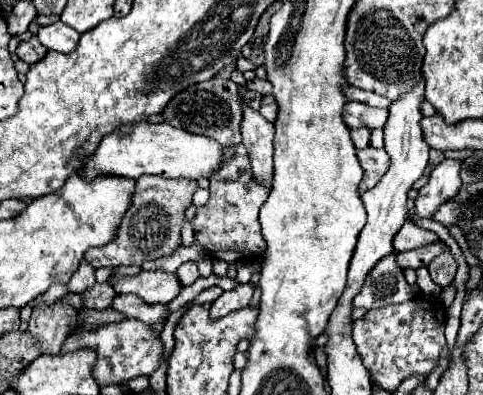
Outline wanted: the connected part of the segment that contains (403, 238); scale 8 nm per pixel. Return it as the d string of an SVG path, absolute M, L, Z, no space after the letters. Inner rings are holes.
M403 224L403 228L397 232L395 240L393 240L393 248L397 252L403 252L403 250L413 250L417 246L425 246L425 244L431 244L431 242L437 242L439 236L435 232L429 232L429 230L423 230L419 228L417 224Z

